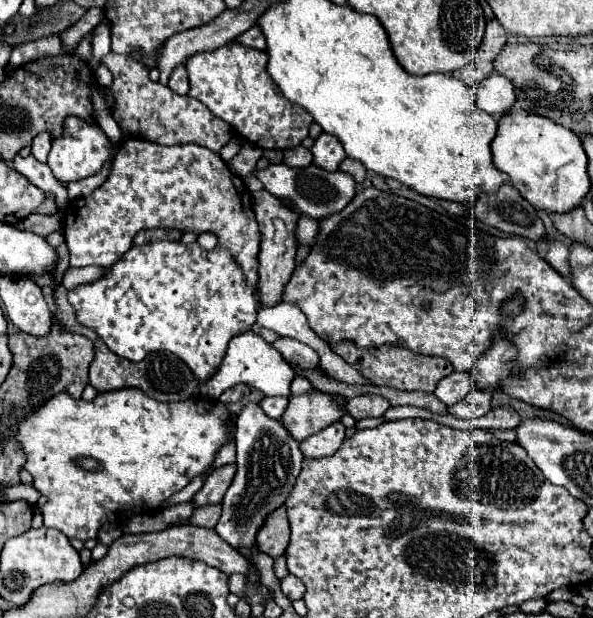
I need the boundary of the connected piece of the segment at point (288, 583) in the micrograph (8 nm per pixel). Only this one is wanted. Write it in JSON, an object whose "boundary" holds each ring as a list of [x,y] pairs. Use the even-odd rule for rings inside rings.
{"boundary":[[[289,573],[287,577],[283,577],[283,579],[281,579],[281,589],[283,589],[283,593],[285,593],[291,601],[301,599],[301,597],[305,595],[305,585],[301,583],[301,579],[293,577],[291,573]]]}

